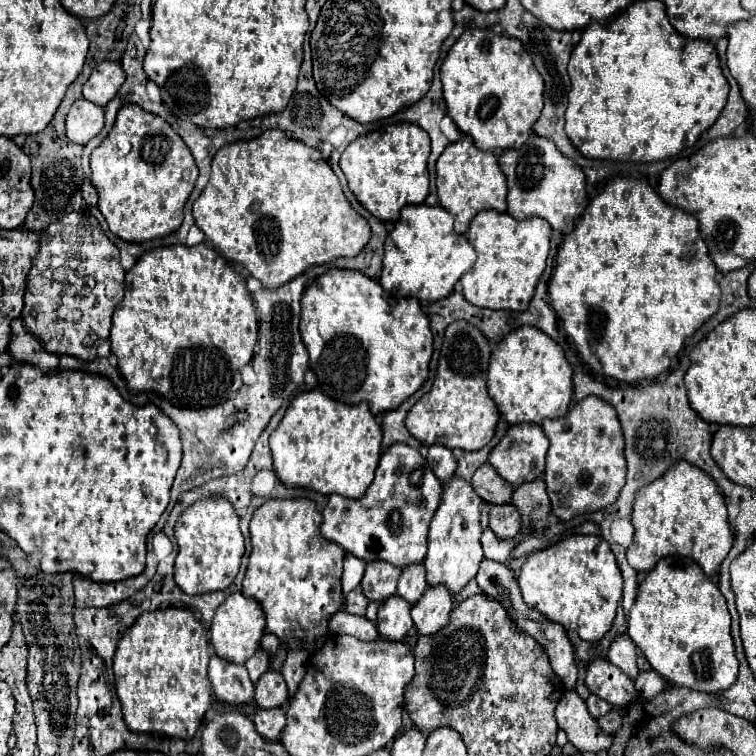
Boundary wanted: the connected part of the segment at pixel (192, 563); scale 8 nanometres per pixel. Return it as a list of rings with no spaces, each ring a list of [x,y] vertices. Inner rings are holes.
[[[213,496],[189,506],[175,524],[175,538],[179,544],[175,558],[175,582],[185,594],[223,590],[235,580],[245,552],[245,542],[239,530],[239,516],[229,500]]]

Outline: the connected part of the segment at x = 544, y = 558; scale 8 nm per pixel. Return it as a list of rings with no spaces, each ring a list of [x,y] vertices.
[[[569,536],[557,544],[529,554],[519,574],[519,586],[527,606],[539,610],[545,618],[561,624],[565,630],[575,632],[585,642],[599,642],[615,620],[619,600],[623,596],[623,576],[615,562],[615,554],[601,536]]]

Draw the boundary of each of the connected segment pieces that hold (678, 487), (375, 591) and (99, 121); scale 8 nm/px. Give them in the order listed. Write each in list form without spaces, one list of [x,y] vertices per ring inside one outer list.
[[[677,462],[663,478],[643,486],[635,496],[631,520],[635,538],[627,548],[627,560],[637,572],[649,572],[663,556],[679,554],[693,558],[707,576],[713,576],[733,544],[723,494],[709,474],[689,462]]]
[[[383,560],[369,562],[365,568],[365,576],[361,580],[361,588],[367,600],[385,602],[387,598],[391,598],[397,590],[399,574],[401,574],[401,568],[389,562],[383,562]]]
[[[79,98],[69,114],[67,114],[67,136],[71,142],[87,144],[93,136],[97,136],[105,126],[105,114],[101,106],[95,106],[93,102]]]

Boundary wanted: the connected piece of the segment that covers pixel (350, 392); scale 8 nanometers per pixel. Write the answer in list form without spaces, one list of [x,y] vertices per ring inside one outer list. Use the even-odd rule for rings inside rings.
[[[331,268],[327,270],[325,274],[321,274],[303,294],[301,298],[301,320],[299,320],[299,332],[301,332],[301,338],[303,338],[303,344],[309,352],[309,366],[311,370],[315,372],[317,376],[317,388],[327,394],[329,398],[337,400],[337,402],[343,402],[343,404],[359,404],[359,402],[367,402],[369,404],[369,410],[373,414],[381,414],[381,412],[387,412],[387,410],[393,410],[395,406],[399,406],[399,402],[405,402],[407,396],[415,394],[427,380],[429,376],[429,362],[431,362],[431,354],[433,354],[433,334],[431,334],[431,328],[429,328],[429,318],[421,312],[421,306],[419,306],[419,300],[415,298],[409,298],[403,306],[397,306],[397,302],[393,302],[383,290],[381,290],[381,284],[375,282],[373,278],[367,278],[365,274],[361,272],[355,272],[355,270],[339,270],[339,268]]]

